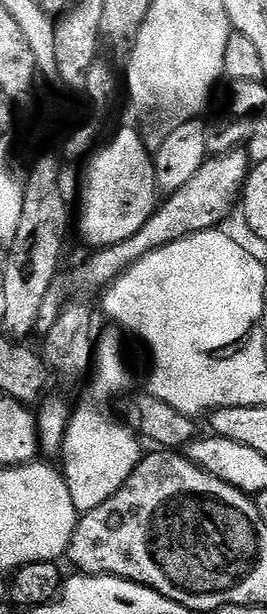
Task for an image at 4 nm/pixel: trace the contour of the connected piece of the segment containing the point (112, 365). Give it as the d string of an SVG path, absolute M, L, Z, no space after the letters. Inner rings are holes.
M111 331L98 337L94 351L93 386L87 397L70 415L62 448L61 472L78 513L90 512L111 498L137 469L145 455L142 439L124 421L115 420L105 406L110 396L123 393L131 382L131 372L123 354L122 333Z

